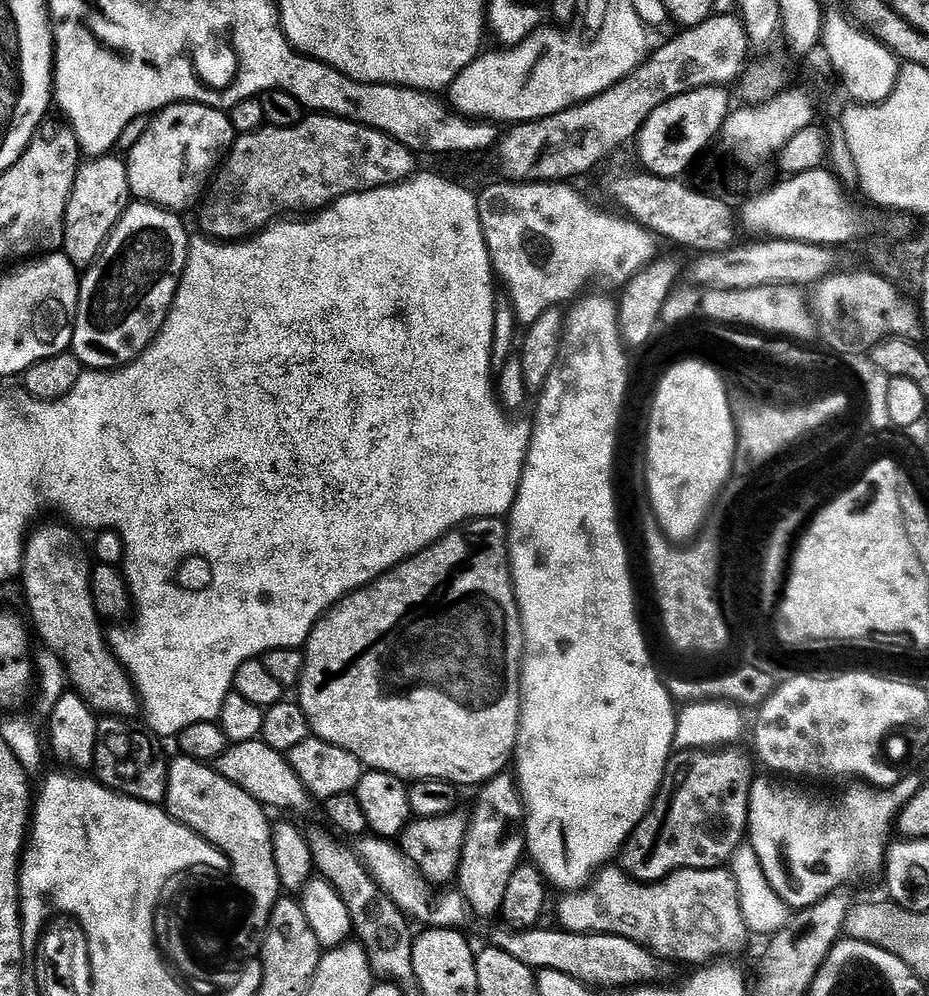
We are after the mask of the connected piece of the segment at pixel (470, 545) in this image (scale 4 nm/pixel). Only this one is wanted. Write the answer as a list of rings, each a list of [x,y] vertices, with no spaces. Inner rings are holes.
[[[481,518],[478,520],[470,520],[467,524],[452,529],[447,532],[441,540],[435,542],[429,548],[423,548],[417,556],[411,556],[409,560],[404,560],[400,564],[396,564],[388,572],[382,573],[377,580],[373,580],[365,588],[359,588],[357,592],[350,592],[344,597],[340,603],[329,608],[327,612],[321,616],[319,622],[312,627],[312,633],[308,635],[308,643],[303,645],[304,653],[304,669],[300,675],[300,683],[298,685],[298,703],[300,709],[306,714],[308,719],[308,727],[311,735],[317,740],[325,740],[334,746],[338,746],[342,750],[346,750],[350,754],[354,754],[360,759],[360,763],[365,769],[375,770],[378,772],[389,772],[400,777],[405,782],[415,782],[417,780],[447,780],[450,784],[463,786],[463,784],[476,784],[475,786],[483,786],[495,776],[501,775],[505,771],[504,768],[509,767],[510,761],[513,759],[516,751],[516,736],[520,732],[520,670],[524,667],[524,627],[520,621],[520,607],[516,601],[516,589],[512,587],[512,570],[508,558],[508,526],[503,519],[500,518]]]

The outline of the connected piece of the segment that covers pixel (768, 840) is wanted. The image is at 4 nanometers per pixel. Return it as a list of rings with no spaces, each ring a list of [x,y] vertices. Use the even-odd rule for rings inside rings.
[[[753,779],[752,797],[748,803],[748,830],[750,847],[756,851],[762,870],[770,886],[794,910],[811,908],[819,900],[833,895],[855,876],[868,876],[885,867],[888,831],[894,828],[898,815],[898,800],[891,791],[868,782],[857,788],[848,788],[841,796],[811,796],[800,788],[779,784],[776,780]]]

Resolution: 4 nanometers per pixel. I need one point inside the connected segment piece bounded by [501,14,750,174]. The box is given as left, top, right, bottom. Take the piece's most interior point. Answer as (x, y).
(715, 52)

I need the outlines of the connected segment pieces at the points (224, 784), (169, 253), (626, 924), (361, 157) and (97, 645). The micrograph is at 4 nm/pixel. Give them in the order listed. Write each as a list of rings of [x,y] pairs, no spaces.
[[[177,755],[175,759],[168,765],[167,811],[172,819],[191,828],[206,842],[216,840],[220,849],[224,848],[224,852],[232,856],[236,877],[254,897],[256,920],[260,920],[260,924],[264,924],[264,920],[270,922],[272,915],[268,913],[268,908],[274,910],[276,903],[282,899],[282,889],[278,866],[274,862],[273,825],[268,824],[269,813],[265,805],[258,803],[234,782],[222,778],[215,767],[182,755]]]
[[[151,202],[133,203],[124,212],[104,251],[95,264],[83,273],[80,282],[80,301],[76,307],[76,323],[72,329],[72,347],[80,363],[88,370],[115,370],[132,363],[148,349],[160,333],[176,297],[184,268],[188,265],[190,235],[175,211]]]
[[[608,866],[603,869],[591,881],[591,884],[577,894],[568,894],[563,897],[564,901],[560,904],[560,924],[559,927],[566,932],[574,932],[577,934],[599,934],[602,936],[621,936],[627,940],[632,940],[636,944],[640,944],[643,948],[647,948],[649,952],[655,952],[657,957],[673,956],[676,960],[689,960],[692,964],[700,964],[698,966],[707,965],[715,956],[728,956],[731,952],[740,952],[744,948],[744,943],[750,939],[748,926],[744,921],[742,906],[740,905],[740,890],[736,885],[736,879],[733,878],[731,871],[715,868],[685,868],[683,872],[674,872],[667,876],[664,880],[655,882],[641,882],[633,880],[627,872],[616,866]]]
[[[308,114],[293,128],[265,126],[256,132],[245,132],[235,137],[226,159],[202,197],[200,228],[204,232],[201,233],[217,242],[243,242],[281,218],[295,217],[292,216],[295,212],[319,214],[355,192],[373,192],[375,188],[403,184],[417,175],[416,160],[417,153],[393,136],[342,116]]]
[[[44,528],[38,533],[35,531],[27,541],[24,551],[23,580],[24,592],[28,595],[28,608],[32,611],[31,623],[34,625],[35,635],[37,632],[48,643],[47,651],[63,665],[71,691],[84,699],[88,707],[97,714],[108,718],[135,717],[135,712],[141,711],[142,701],[132,677],[128,675],[128,669],[117,660],[116,653],[112,651],[106,632],[104,636],[104,628],[100,625],[102,616],[92,600],[92,573],[87,558],[78,549],[67,548],[64,544],[52,548],[50,529]]]

